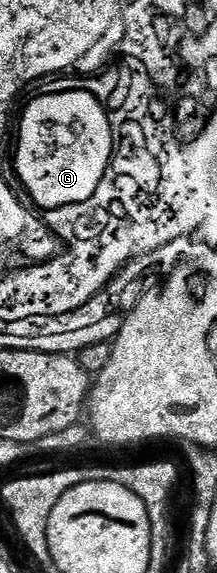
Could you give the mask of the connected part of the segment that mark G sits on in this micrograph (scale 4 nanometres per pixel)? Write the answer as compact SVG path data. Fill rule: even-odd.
M50 96L50 100L38 100L21 113L22 129L18 132L18 176L34 199L33 207L59 210L69 201L85 199L100 184L103 169L107 167L102 156L102 140L90 140L90 144L78 144L78 132L62 132L62 128L78 128L78 112L82 112L82 128L86 128L86 112L90 112L90 128L105 131L102 111L90 96Z

